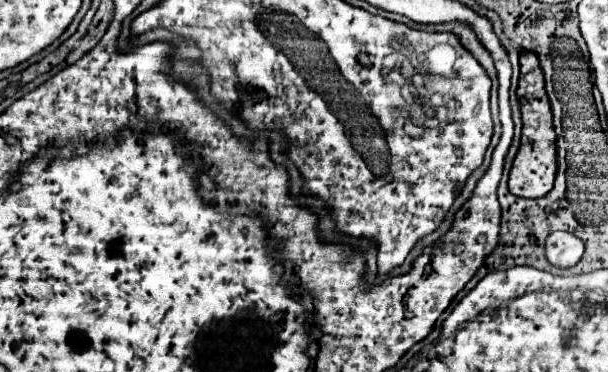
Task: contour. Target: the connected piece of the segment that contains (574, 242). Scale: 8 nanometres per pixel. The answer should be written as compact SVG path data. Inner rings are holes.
M553 232L547 236L545 242L547 260L559 268L575 266L581 260L583 250L585 250L583 242L571 232Z

